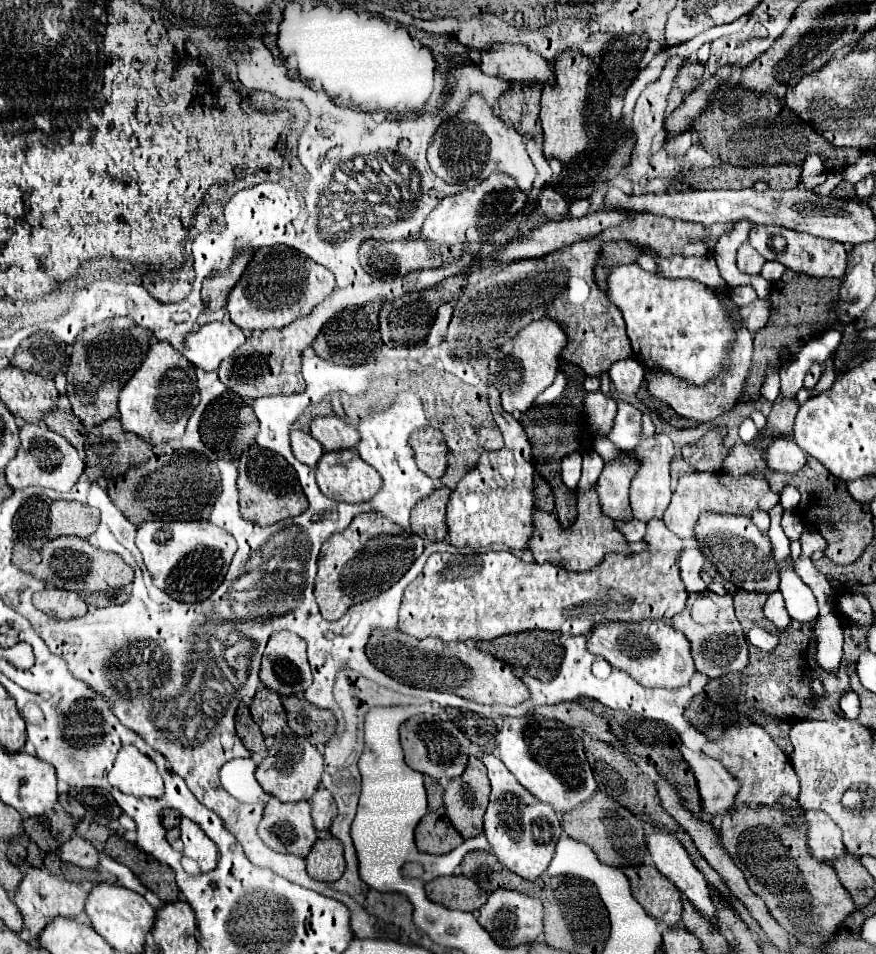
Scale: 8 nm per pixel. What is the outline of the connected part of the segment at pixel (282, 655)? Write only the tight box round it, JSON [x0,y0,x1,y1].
[260,631,312,695]

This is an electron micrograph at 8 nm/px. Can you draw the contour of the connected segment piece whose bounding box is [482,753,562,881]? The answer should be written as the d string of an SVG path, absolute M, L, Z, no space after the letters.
M484 753L482 761L488 769L488 779L492 785L490 803L484 813L484 833L488 837L488 843L492 845L494 855L504 867L524 879L534 881L546 871L548 863L552 861L554 847L562 833L560 817L550 803L542 803L540 799L536 799L536 795L522 787L498 757L494 757L492 753Z

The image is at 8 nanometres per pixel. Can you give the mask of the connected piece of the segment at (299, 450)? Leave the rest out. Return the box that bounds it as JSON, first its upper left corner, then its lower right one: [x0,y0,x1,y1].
[290,431,324,467]

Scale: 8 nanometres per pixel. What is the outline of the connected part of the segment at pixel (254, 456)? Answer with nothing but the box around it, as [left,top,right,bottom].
[238,445,308,525]

